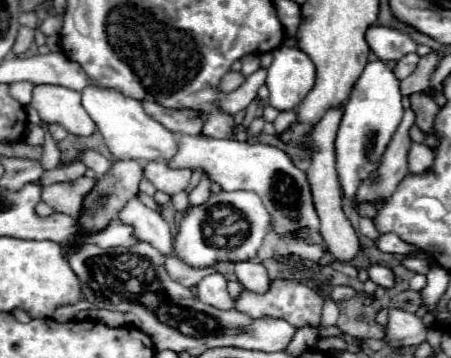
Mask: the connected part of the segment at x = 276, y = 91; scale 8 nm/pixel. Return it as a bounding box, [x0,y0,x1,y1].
[266,46,316,110]

